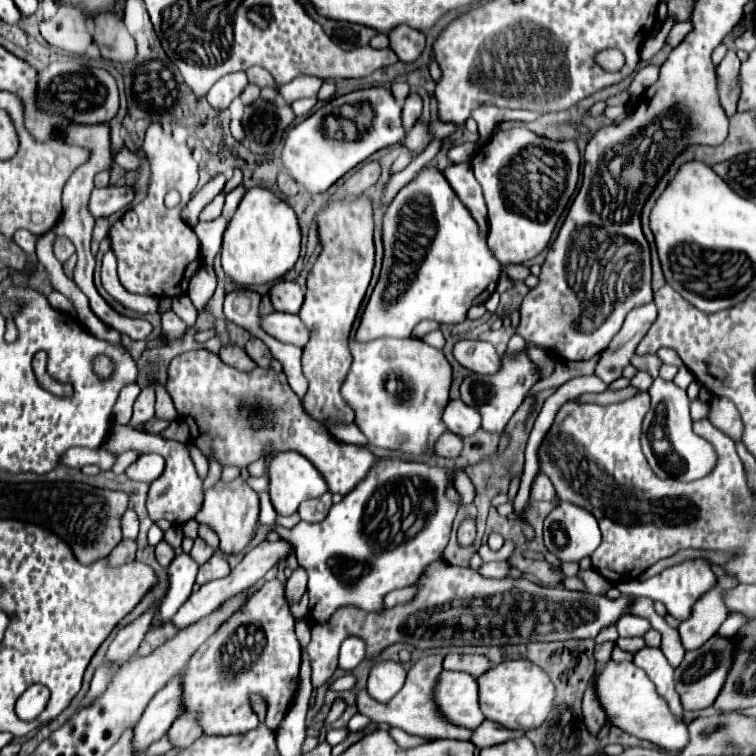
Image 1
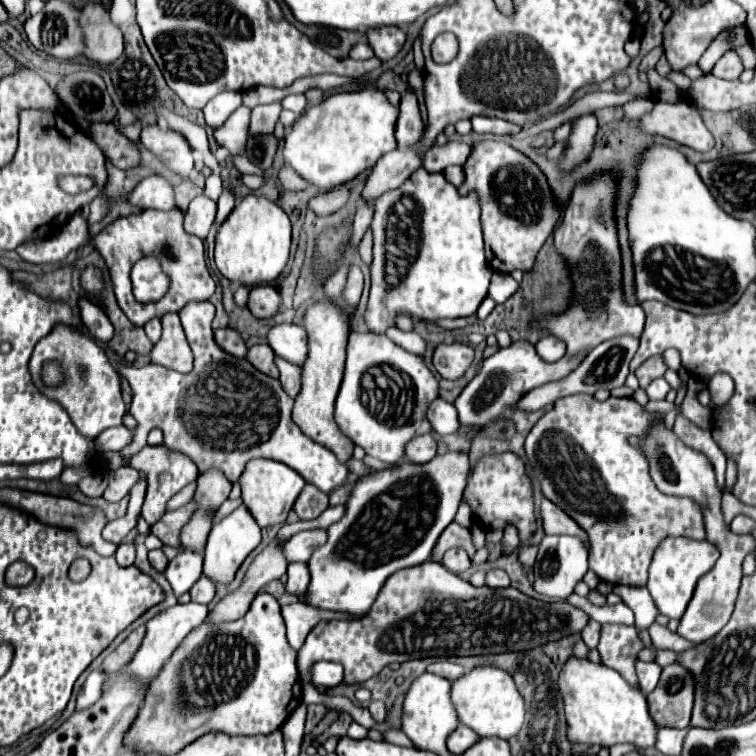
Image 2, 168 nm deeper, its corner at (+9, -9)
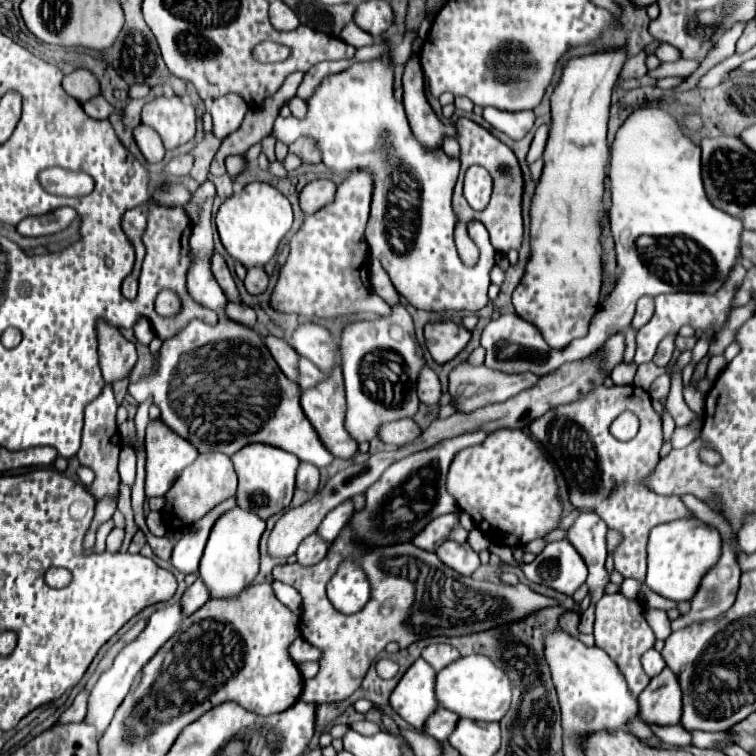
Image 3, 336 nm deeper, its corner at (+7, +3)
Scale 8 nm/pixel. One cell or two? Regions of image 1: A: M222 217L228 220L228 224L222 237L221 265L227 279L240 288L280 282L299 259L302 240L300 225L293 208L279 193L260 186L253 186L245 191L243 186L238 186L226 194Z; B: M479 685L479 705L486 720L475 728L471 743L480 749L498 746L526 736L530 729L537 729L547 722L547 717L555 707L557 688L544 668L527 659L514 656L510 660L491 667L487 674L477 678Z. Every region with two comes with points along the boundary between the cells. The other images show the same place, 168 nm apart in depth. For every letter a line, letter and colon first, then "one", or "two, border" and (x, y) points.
A: two, border (245, 191), (237, 206), (229, 220)
B: two, border (486, 720), (494, 720), (506, 728), (526, 731)

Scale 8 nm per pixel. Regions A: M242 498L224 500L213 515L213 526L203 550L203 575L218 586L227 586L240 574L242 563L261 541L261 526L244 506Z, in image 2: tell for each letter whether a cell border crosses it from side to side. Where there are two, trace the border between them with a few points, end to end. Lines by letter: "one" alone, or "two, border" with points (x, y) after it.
A: two, border (243, 503), (228, 513), (213, 524)

